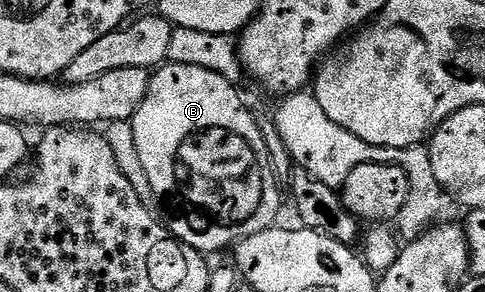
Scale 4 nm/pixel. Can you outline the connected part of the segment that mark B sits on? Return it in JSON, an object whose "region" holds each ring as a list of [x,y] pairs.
{"region":[[[166,62],[156,69],[149,77],[147,94],[139,106],[139,110],[131,121],[136,149],[139,152],[140,161],[147,170],[148,181],[151,182],[151,189],[157,195],[160,211],[165,211],[164,219],[167,221],[169,233],[180,240],[188,248],[196,252],[210,254],[209,252],[221,252],[232,249],[240,240],[251,238],[253,234],[259,234],[263,230],[274,227],[278,223],[277,215],[281,212],[281,188],[277,175],[273,173],[273,167],[269,161],[269,151],[263,142],[263,134],[257,125],[258,117],[249,113],[247,105],[241,101],[237,93],[238,85],[227,79],[221,73],[215,73],[200,66],[179,65]]]}

